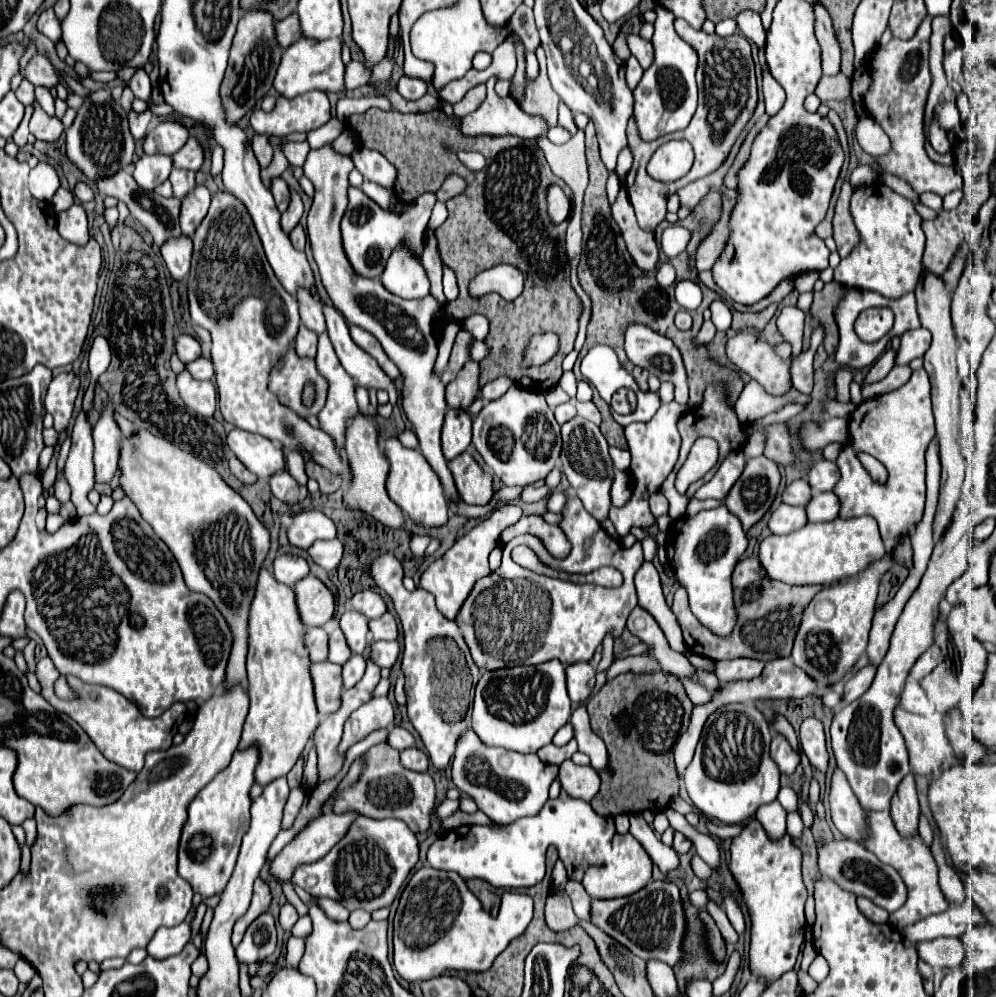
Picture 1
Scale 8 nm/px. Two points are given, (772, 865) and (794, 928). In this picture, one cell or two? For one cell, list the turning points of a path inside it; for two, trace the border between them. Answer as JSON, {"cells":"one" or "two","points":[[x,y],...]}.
{"cells":"one","points":[[769,892]]}

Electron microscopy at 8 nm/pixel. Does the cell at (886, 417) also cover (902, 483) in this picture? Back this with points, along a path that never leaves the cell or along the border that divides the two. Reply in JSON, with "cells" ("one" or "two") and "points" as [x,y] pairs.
{"cells":"one","points":[[904,450]]}

